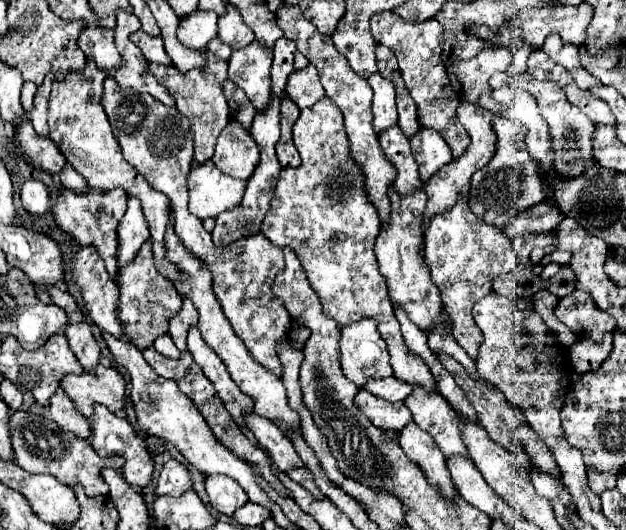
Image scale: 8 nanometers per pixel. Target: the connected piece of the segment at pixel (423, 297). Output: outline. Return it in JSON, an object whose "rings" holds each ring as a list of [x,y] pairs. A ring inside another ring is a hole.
{"rings":[[[390,186],[390,202],[392,212],[386,222],[380,226],[380,234],[376,238],[376,258],[380,264],[380,272],[388,280],[390,300],[400,300],[404,308],[408,308],[408,316],[412,316],[414,324],[420,324],[424,332],[436,324],[442,300],[436,284],[430,280],[428,264],[424,262],[424,234],[422,234],[422,220],[428,196],[422,188],[414,190],[408,196],[400,196],[394,186]]]}

